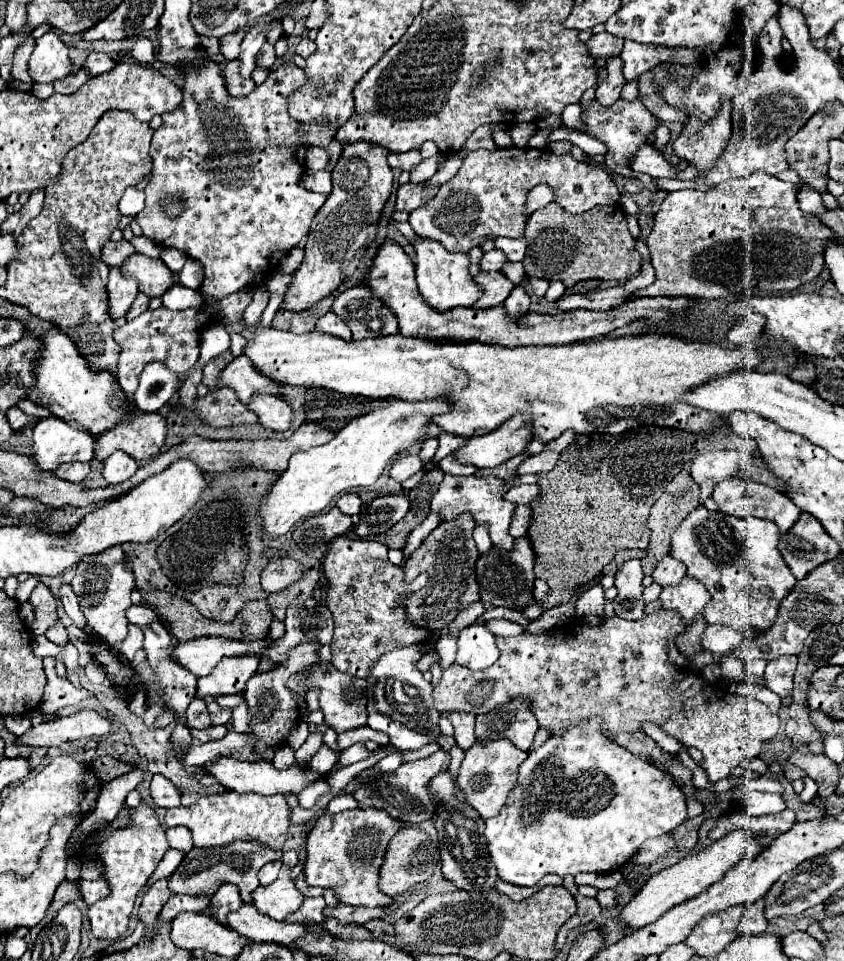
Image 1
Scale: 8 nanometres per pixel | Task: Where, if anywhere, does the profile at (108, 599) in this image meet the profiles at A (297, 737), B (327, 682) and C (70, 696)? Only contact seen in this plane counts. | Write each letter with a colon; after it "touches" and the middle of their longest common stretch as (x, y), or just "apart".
A: apart
B: apart
C: apart

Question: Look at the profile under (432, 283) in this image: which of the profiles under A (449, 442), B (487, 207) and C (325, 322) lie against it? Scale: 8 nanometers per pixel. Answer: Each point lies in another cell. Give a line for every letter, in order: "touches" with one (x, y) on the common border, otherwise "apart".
A: apart
B: touches (442, 244)
C: apart

